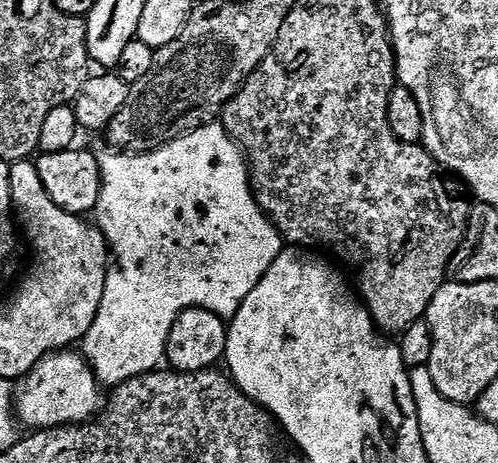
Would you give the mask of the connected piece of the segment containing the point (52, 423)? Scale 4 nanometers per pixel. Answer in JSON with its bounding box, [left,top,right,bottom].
[17,350,101,429]

